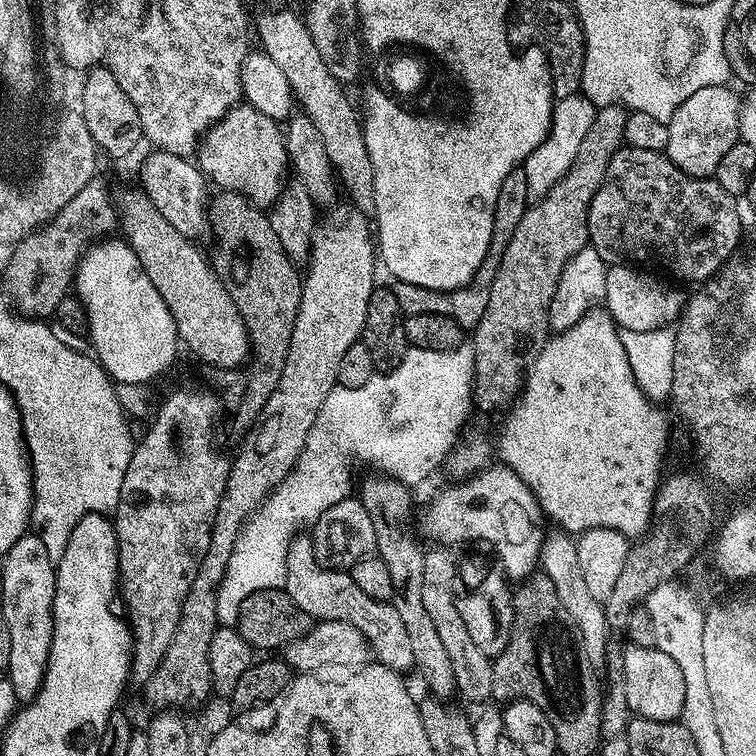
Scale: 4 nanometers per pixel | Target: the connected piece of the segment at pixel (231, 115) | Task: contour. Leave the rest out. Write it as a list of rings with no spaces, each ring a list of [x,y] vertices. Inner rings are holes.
[[[246,102],[231,108],[213,128],[204,133],[194,160],[217,189],[240,192],[257,206],[275,204],[286,187],[288,172],[290,176],[290,161],[281,125]]]

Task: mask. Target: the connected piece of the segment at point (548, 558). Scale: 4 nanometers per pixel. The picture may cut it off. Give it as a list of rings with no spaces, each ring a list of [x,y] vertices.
[[[563,530],[549,531],[544,537],[544,547],[540,550],[539,567],[548,575],[550,582],[554,582],[554,590],[558,590],[558,598],[566,610],[568,619],[576,629],[580,644],[584,647],[584,653],[588,661],[595,669],[601,669],[605,665],[607,652],[610,647],[610,629],[606,622],[604,605],[590,594],[586,587],[586,578],[582,578],[582,565],[578,563],[578,550],[576,540]]]

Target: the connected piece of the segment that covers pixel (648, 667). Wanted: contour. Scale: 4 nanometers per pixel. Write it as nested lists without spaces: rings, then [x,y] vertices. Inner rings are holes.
[[[629,643],[623,649],[623,658],[618,665],[618,672],[624,681],[622,687],[626,694],[628,711],[633,717],[641,716],[654,722],[680,720],[685,701],[685,679],[673,658],[654,647],[638,646]]]

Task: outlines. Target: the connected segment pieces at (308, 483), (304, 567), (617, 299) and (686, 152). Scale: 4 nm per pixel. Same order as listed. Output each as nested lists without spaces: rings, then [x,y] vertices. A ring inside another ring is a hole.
[[[409,347],[404,355],[401,356],[400,362],[395,368],[389,368],[381,371],[379,374],[373,374],[362,386],[354,386],[353,388],[341,388],[337,386],[330,390],[330,394],[326,394],[326,402],[322,402],[322,410],[318,414],[318,418],[306,438],[306,446],[302,450],[298,462],[288,471],[286,479],[264,499],[263,504],[267,506],[268,510],[284,510],[286,516],[288,516],[284,520],[284,524],[290,530],[295,530],[297,533],[303,529],[303,524],[308,524],[308,526],[315,525],[319,517],[324,512],[330,510],[335,503],[342,502],[344,499],[353,495],[354,490],[352,490],[352,484],[348,481],[347,476],[348,468],[344,465],[351,456],[356,460],[361,460],[364,464],[373,464],[377,468],[375,470],[377,473],[383,474],[385,477],[400,480],[404,485],[415,486],[414,484],[420,484],[435,468],[439,469],[444,461],[447,460],[449,452],[456,447],[458,441],[461,439],[460,427],[467,422],[468,415],[471,412],[474,412],[474,361],[471,351],[427,352],[421,348]]]
[[[311,539],[306,544],[300,544],[296,552],[291,552],[292,568],[286,568],[284,583],[288,596],[294,598],[296,605],[306,610],[313,621],[337,620],[354,626],[367,638],[371,655],[379,663],[398,673],[407,673],[407,668],[411,669],[414,665],[413,648],[410,647],[405,623],[398,616],[394,604],[387,600],[370,598],[370,594],[362,594],[362,590],[354,586],[354,578],[347,571],[329,568],[323,563],[312,564],[314,556],[308,556],[310,543]],[[304,556],[308,556],[308,560],[304,560]]]
[[[627,264],[611,265],[606,274],[606,290],[603,307],[612,316],[617,328],[621,330],[658,330],[675,325],[680,319],[686,303],[686,296],[671,283],[663,284],[655,280],[655,275]]]
[[[728,84],[702,86],[702,90],[690,94],[678,110],[666,122],[668,141],[664,152],[688,176],[711,177],[716,171],[718,162],[722,162],[726,150],[740,140],[740,106],[741,97],[731,92]]]

